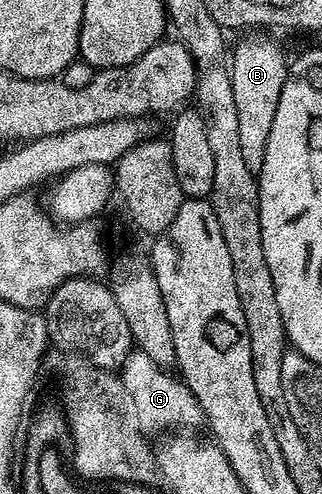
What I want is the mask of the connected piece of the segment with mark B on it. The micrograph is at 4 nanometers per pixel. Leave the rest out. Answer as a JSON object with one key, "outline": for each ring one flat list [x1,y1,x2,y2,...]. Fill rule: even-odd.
{"outline":[[243,39,235,47,235,52,229,55,229,70,231,72,231,80,233,81,233,101,237,101,237,122,239,129,239,143,241,145,241,154,245,160,245,165,249,165,249,169,256,173,261,169,261,165,265,161,265,148,269,145,269,132,273,130,273,116,277,114,277,101,281,101,281,89,287,80,287,72,289,70,288,56,283,56,283,51,271,39]]}

